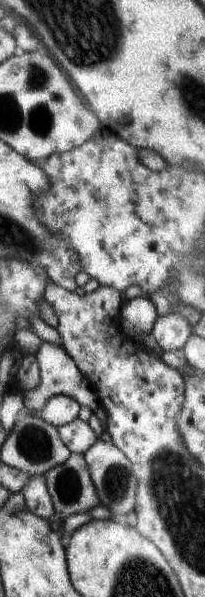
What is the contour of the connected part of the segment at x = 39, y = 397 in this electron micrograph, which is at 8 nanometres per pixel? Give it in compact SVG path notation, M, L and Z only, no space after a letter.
M42 342L35 356L37 357L40 380L35 386L26 391L24 395L23 403L26 412L40 411L49 397L60 394L75 399L82 408L88 408L92 413L96 413L96 410L100 409L101 403L99 402L98 394L92 389L90 380L86 379L83 373L80 373L74 360L64 349L53 343Z

